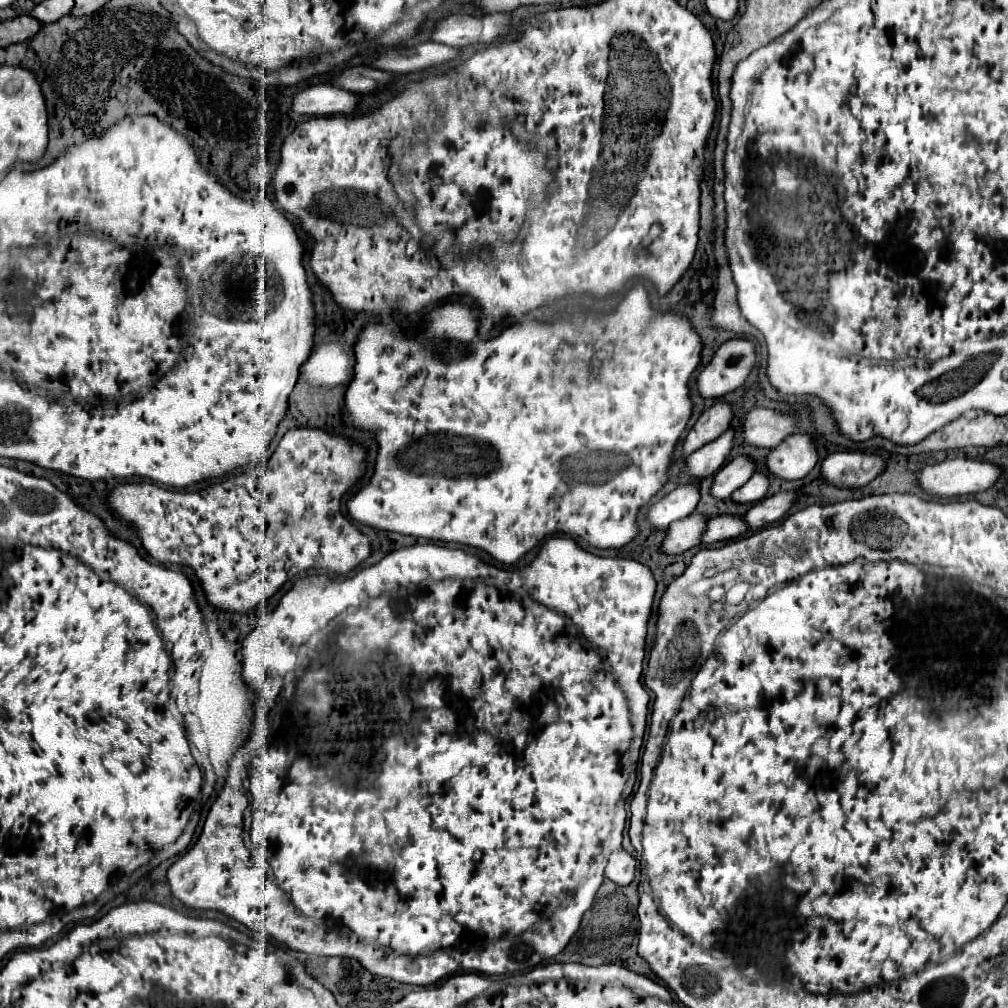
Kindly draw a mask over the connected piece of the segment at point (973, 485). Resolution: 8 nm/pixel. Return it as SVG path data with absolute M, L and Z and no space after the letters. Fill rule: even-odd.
M954 458L944 460L940 464L926 464L918 474L918 486L942 498L952 496L968 496L990 488L1000 476L1000 468L986 462Z

